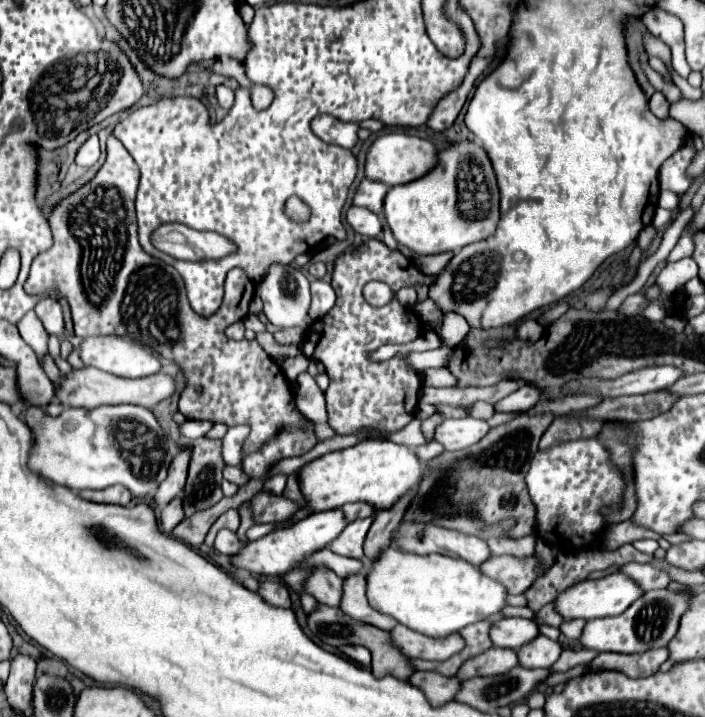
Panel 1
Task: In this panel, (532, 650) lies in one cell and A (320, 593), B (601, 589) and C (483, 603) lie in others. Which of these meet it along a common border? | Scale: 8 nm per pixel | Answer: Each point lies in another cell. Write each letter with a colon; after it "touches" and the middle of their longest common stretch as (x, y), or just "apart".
A: apart
B: apart
C: apart

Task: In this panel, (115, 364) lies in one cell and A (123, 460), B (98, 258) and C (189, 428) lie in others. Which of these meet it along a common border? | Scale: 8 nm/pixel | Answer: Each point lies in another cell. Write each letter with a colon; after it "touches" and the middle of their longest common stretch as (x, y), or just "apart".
A: apart
B: touches (149, 347)
C: apart

